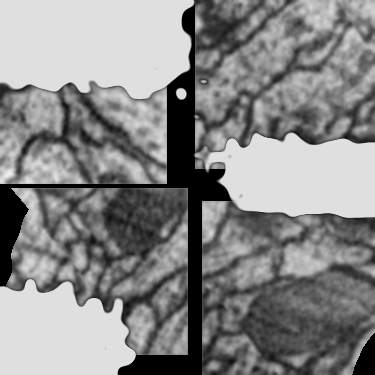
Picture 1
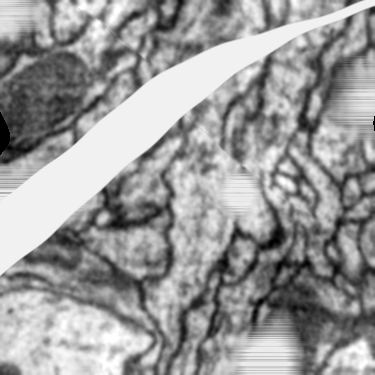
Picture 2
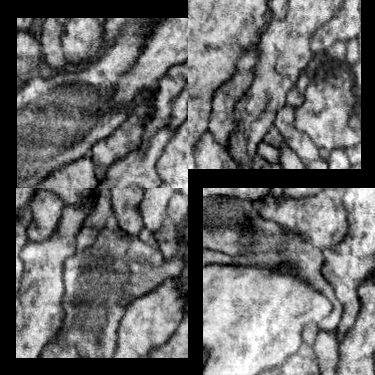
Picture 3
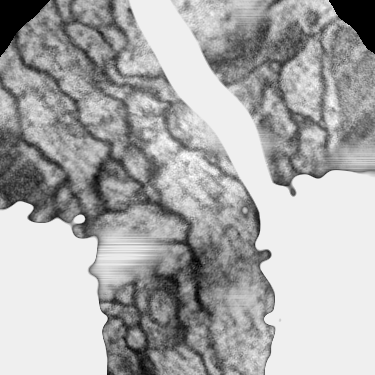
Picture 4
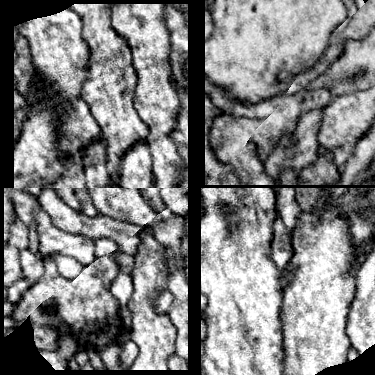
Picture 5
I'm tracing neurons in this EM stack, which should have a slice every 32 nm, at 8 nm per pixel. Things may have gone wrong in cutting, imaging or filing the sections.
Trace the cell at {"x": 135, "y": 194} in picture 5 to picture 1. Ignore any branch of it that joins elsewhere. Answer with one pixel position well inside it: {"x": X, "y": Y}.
{"x": 140, "y": 322}

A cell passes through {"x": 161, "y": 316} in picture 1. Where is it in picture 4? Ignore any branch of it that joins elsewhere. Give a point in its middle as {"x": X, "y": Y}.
{"x": 119, "y": 191}

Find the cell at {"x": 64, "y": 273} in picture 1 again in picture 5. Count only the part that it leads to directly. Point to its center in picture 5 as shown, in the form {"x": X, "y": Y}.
{"x": 19, "y": 238}

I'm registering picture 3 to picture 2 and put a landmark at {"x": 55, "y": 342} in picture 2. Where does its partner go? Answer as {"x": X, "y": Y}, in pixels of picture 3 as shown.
{"x": 239, "y": 322}

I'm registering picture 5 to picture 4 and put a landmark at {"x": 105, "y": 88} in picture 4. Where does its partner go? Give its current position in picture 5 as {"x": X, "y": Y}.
{"x": 169, "y": 77}

